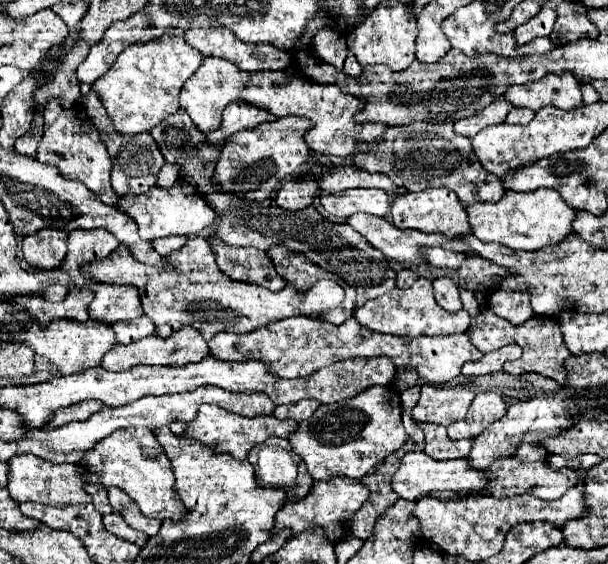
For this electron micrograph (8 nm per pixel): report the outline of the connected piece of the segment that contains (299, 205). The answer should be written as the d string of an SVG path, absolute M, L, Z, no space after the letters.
M289 179L281 185L277 193L277 205L287 211L307 209L317 195L317 183L313 179Z

